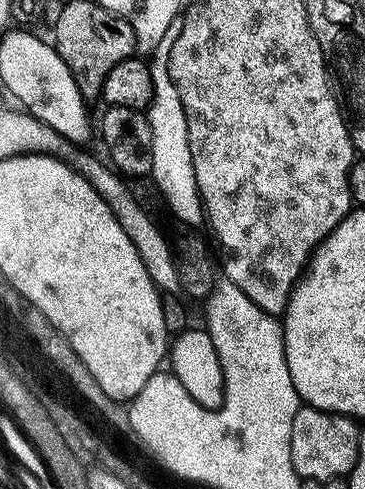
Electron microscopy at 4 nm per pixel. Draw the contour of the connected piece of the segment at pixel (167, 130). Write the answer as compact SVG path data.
M179 19L168 27L168 35L160 39L160 47L152 55L150 74L154 91L150 99L148 116L152 123L152 181L158 184L175 215L190 225L203 224L204 210L200 187L196 183L196 167L192 167L192 151L188 143L188 119L184 115L184 103L180 103L180 91L170 78L170 52L184 31L184 20Z

